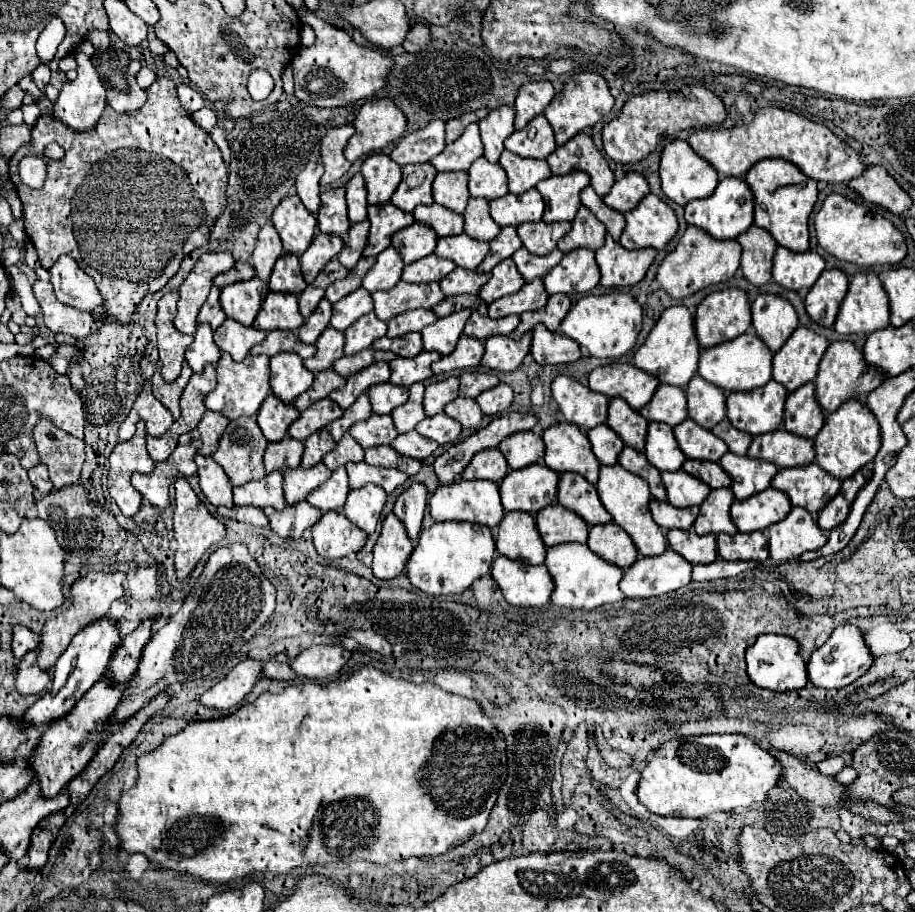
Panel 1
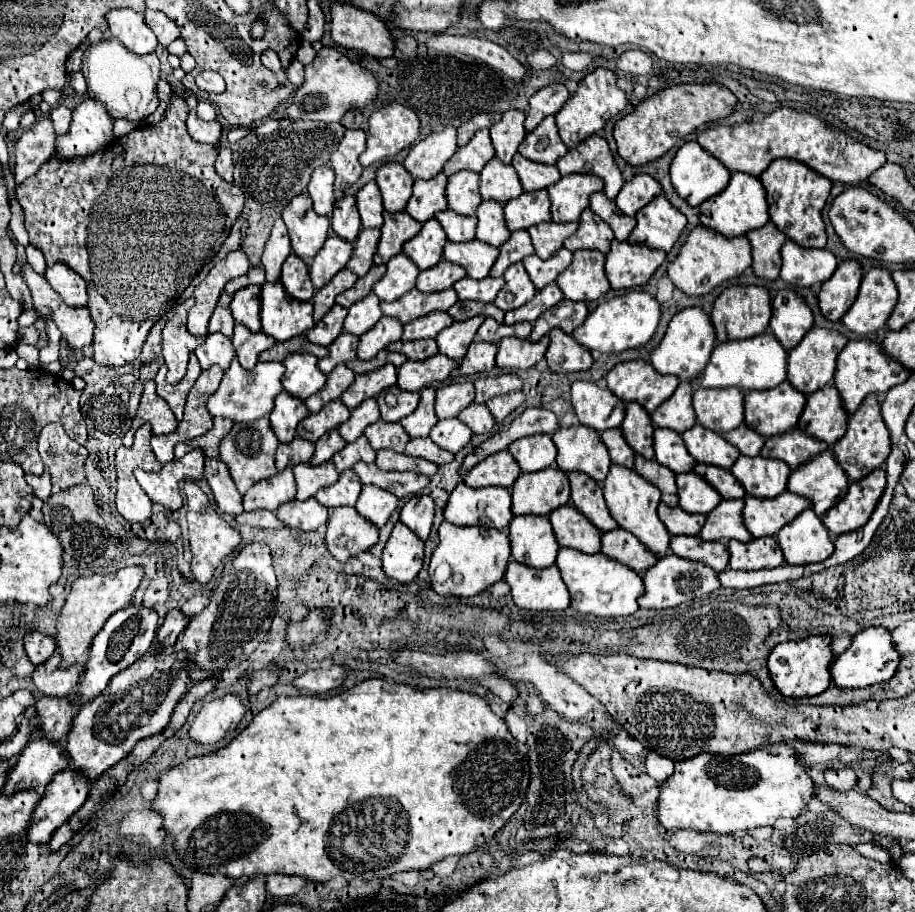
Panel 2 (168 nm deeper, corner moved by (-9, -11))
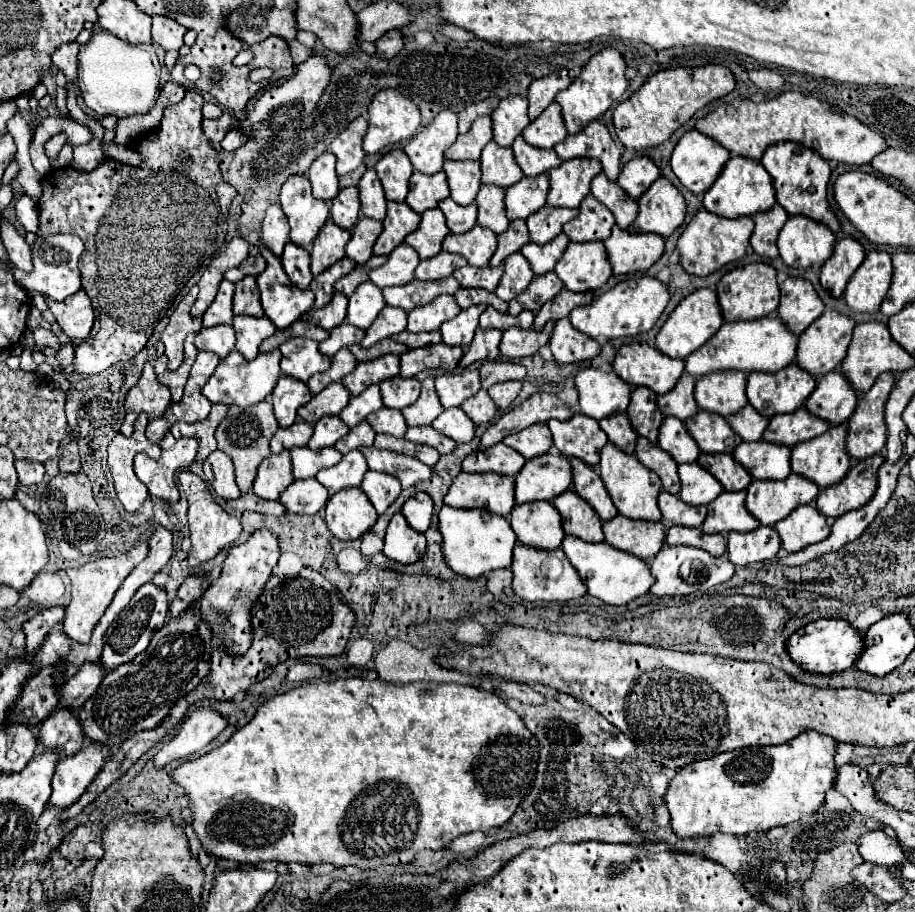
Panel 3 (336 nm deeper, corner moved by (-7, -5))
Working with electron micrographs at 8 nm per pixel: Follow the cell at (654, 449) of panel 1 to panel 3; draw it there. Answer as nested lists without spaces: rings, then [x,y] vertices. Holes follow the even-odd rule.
[[[666,416],[660,434],[658,434],[658,446],[668,452],[678,464],[684,462],[696,462],[700,456],[700,448],[694,442],[694,438],[686,432],[684,422],[672,416]]]

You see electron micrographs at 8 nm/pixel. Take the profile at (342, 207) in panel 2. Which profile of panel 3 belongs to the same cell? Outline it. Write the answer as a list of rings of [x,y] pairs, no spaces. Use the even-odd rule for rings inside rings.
[[[344,188],[338,192],[338,196],[332,200],[332,220],[340,228],[352,230],[360,216],[360,202],[358,202],[358,188]]]

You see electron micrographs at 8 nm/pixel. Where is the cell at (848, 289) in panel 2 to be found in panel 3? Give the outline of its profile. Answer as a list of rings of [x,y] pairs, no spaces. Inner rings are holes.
[[[842,238],[834,244],[834,254],[824,262],[820,284],[824,290],[828,290],[834,298],[840,298],[844,294],[844,288],[852,274],[862,264],[866,252],[860,242],[852,238]]]

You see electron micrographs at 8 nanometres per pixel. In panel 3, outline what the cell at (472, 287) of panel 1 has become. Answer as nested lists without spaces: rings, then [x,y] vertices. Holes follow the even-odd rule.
[[[464,266],[454,272],[454,278],[460,282],[462,288],[484,288],[492,292],[498,286],[502,274],[504,274],[504,266],[498,266],[498,268]]]

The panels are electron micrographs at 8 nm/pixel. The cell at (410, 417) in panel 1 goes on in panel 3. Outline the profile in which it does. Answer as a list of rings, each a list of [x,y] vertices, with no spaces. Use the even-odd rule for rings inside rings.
[[[426,378],[422,382],[422,392],[418,400],[406,408],[402,408],[402,414],[406,418],[408,426],[426,426],[432,424],[436,416],[442,414],[442,404],[438,402],[436,390],[434,390],[434,378]]]

